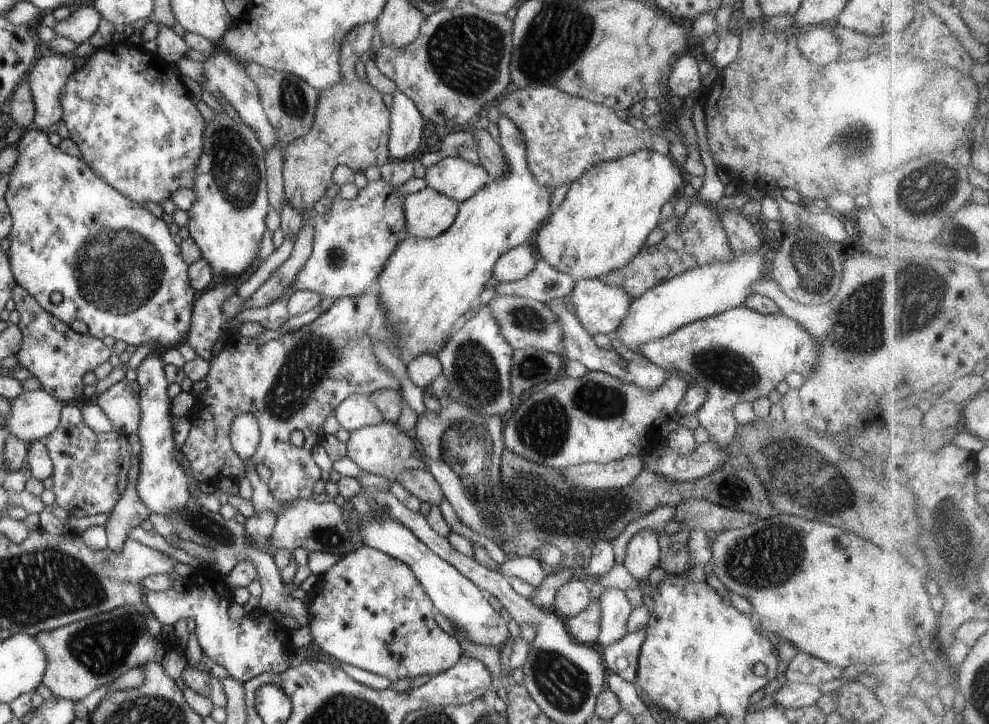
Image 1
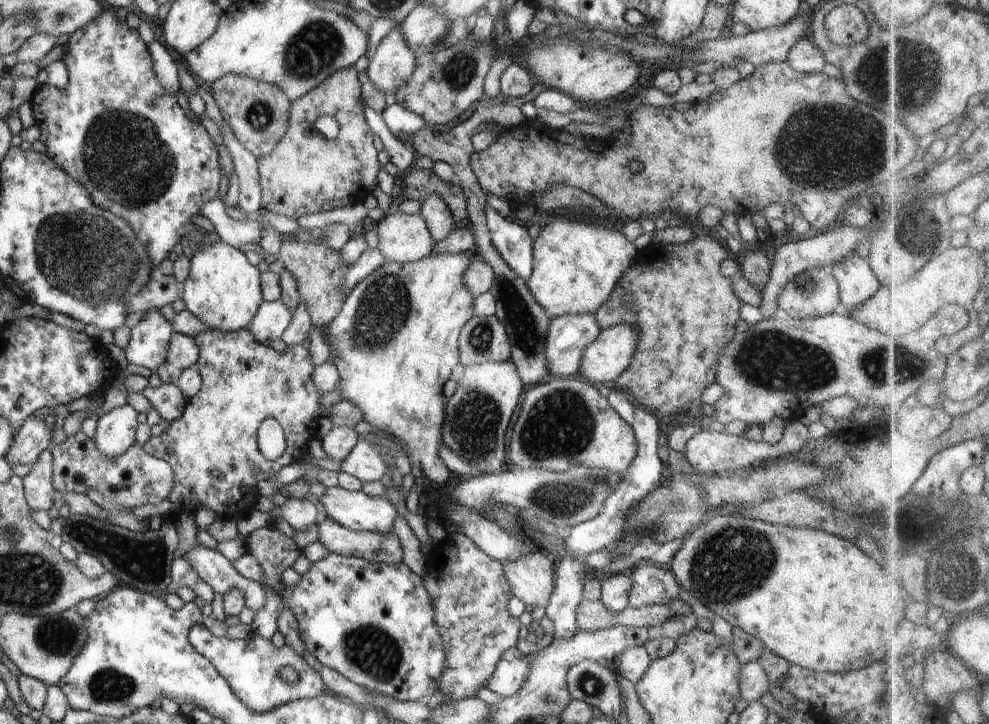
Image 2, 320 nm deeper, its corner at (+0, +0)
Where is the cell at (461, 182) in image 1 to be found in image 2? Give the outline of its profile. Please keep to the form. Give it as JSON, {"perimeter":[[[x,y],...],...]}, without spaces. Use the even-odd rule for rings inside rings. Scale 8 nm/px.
{"perimeter":[[[428,196],[422,202],[421,216],[428,226],[434,243],[444,240],[456,227],[452,210],[439,196]]]}

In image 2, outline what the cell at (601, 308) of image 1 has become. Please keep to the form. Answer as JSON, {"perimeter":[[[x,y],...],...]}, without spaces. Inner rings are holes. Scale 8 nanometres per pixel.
{"perimeter":[[[562,314],[552,318],[544,350],[550,377],[579,373],[584,348],[594,342],[600,332],[600,324],[593,314]]]}

